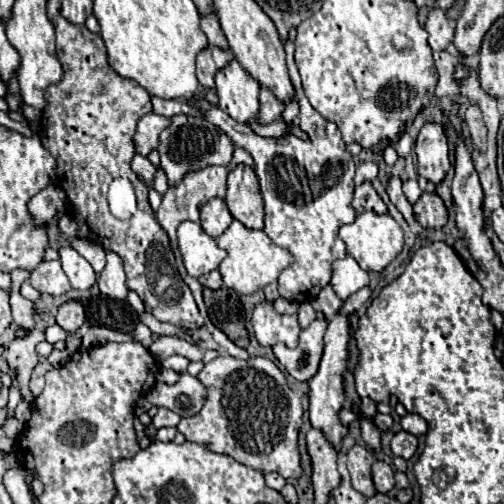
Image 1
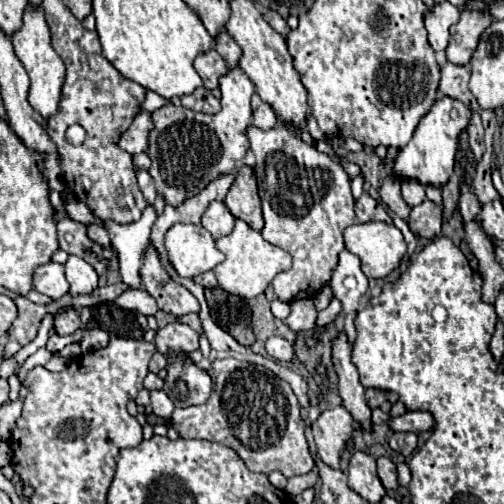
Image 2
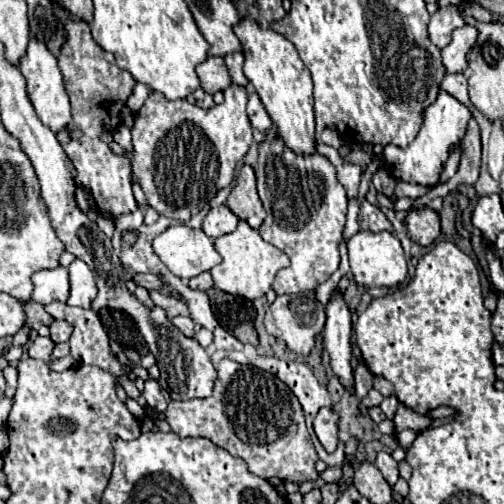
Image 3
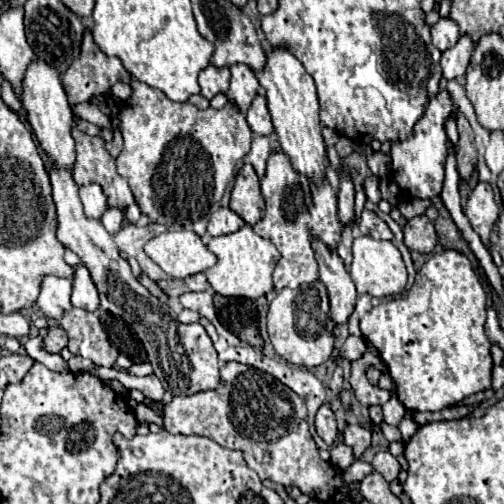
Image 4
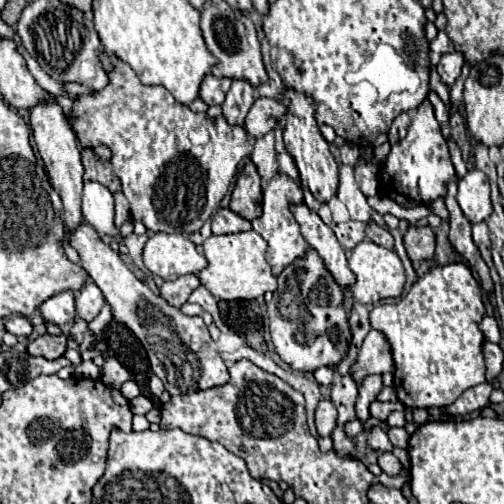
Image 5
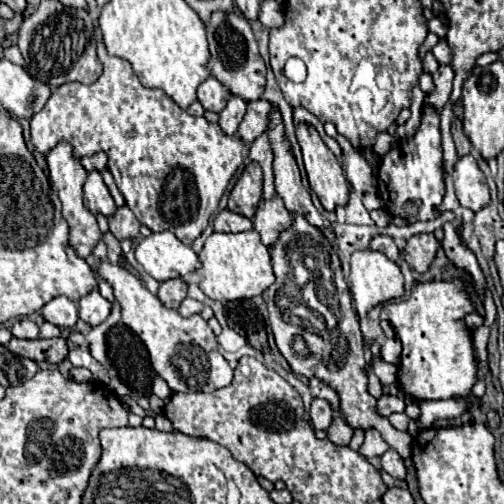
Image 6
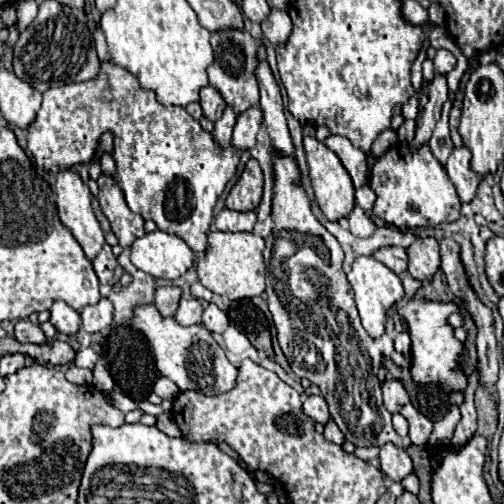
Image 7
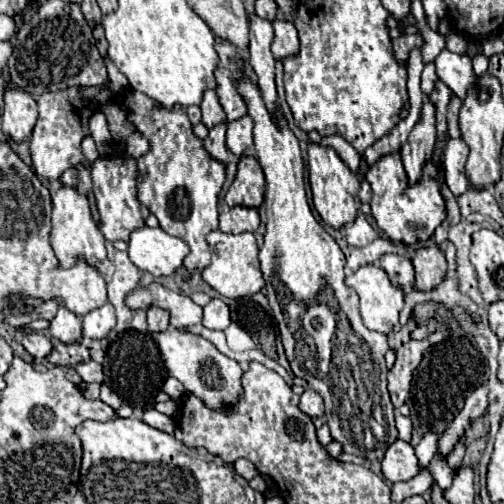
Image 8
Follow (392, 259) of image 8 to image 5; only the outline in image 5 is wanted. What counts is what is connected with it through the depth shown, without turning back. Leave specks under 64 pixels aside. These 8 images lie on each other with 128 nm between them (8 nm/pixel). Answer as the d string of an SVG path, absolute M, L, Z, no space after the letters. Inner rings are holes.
M368 224L366 228L366 238L378 246L384 246L388 250L394 250L394 240L392 240L392 234L382 228L382 226L376 226L376 224Z

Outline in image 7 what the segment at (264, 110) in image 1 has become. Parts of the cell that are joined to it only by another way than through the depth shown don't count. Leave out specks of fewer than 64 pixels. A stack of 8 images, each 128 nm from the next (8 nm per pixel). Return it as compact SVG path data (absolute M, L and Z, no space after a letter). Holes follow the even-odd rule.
M248 108L248 112L242 112L236 120L236 126L234 126L232 146L238 148L238 150L254 148L260 124L262 124L260 108Z

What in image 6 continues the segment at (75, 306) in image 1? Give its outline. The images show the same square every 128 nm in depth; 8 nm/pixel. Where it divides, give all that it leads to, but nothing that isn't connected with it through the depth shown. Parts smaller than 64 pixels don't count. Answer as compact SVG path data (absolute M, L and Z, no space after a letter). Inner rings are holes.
M12 338L8 344L4 344L4 348L16 356L24 356L34 362L48 362L48 364L60 364L68 356L68 346L64 338L52 338L52 340Z

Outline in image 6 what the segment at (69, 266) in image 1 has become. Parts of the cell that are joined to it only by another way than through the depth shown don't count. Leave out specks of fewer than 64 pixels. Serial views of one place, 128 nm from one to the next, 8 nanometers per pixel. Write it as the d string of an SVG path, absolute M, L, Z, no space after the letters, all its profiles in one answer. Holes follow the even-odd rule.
M96 290L96 292L90 292L88 296L84 296L80 302L78 302L78 314L84 322L88 322L90 326L98 326L102 324L108 314L110 314L110 308L112 304Z

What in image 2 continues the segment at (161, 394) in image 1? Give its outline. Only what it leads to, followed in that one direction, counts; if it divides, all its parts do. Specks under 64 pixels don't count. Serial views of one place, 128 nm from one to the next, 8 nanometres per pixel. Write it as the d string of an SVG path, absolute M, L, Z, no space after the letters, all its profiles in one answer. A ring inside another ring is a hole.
M166 352L166 370L168 376L164 380L164 392L178 408L204 404L212 390L210 374L198 368L186 352Z

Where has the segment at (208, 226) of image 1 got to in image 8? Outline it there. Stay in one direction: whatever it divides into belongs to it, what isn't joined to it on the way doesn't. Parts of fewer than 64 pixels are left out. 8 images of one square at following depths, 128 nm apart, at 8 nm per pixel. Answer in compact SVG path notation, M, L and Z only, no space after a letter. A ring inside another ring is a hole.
M234 206L226 208L220 212L220 230L222 232L256 232L260 226L260 216L256 208L246 208L246 206Z

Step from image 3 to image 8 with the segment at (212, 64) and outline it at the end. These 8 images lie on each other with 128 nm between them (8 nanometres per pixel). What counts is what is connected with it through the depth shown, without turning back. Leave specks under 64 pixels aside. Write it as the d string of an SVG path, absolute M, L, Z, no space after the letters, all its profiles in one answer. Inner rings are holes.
M214 90L204 92L204 100L202 100L200 108L202 108L202 124L206 128L214 128L226 120L226 114L224 114Z

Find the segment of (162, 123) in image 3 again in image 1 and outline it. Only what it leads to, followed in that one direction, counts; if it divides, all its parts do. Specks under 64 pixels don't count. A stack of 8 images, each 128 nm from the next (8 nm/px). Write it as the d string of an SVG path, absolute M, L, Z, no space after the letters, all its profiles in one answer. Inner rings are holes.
M236 60L216 74L216 90L220 96L220 108L230 118L240 124L256 118L260 86ZM178 114L170 118L170 124L160 134L158 144L160 154L160 170L166 174L168 186L176 186L188 172L196 172L208 166L228 166L232 160L232 154L236 150L236 144L214 124L202 118L194 118L186 114Z

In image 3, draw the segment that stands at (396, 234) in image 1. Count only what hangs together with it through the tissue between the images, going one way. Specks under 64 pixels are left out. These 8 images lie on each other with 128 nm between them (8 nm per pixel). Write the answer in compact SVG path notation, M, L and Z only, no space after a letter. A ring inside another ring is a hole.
M360 230L356 236L352 236L348 240L348 254L350 254L350 274L354 284L364 286L364 288L394 288L400 286L406 276L408 276L408 268L406 268L406 258L404 258L404 250L398 242L398 238L390 232L364 232Z

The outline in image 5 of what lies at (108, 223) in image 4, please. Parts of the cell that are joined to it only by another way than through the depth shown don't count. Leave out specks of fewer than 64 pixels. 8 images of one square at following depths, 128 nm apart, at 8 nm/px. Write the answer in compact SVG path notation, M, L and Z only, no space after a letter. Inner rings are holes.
M114 192L116 198L116 224L122 226L128 218L130 218L130 208L128 208L128 200L122 192Z

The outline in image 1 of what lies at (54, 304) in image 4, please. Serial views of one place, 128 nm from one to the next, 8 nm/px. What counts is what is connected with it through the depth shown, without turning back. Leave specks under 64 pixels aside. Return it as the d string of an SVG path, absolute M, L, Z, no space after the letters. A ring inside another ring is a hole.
M40 262L38 268L30 274L28 280L38 292L50 294L50 296L62 296L66 292L72 290L72 286L68 284L68 276L64 276L64 270L60 268L60 262Z

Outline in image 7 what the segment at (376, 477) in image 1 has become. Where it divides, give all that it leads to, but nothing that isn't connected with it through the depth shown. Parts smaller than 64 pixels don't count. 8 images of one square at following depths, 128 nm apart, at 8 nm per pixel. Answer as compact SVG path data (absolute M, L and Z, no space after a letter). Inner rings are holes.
M386 444L380 448L380 470L390 478L390 480L404 480L414 468L412 468L412 458L408 452L400 446Z

